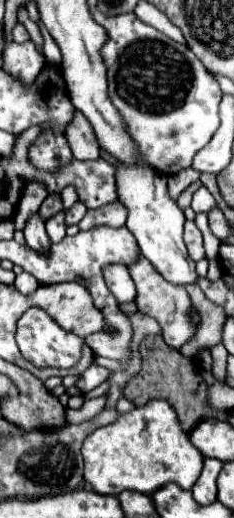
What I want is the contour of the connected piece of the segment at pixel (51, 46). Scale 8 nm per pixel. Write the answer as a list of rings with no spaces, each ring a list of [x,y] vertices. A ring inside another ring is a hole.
[[[41,21],[38,26],[44,38],[43,53],[46,61],[51,64],[60,65],[62,56],[59,47]]]

